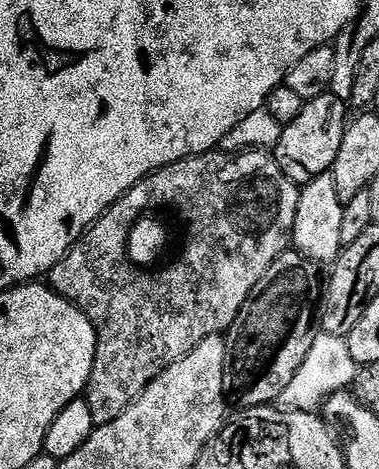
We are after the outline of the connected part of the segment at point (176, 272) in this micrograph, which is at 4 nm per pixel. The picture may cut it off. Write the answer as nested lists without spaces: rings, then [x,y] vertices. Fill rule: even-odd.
[[[213,150],[205,152],[203,156],[188,156],[185,160],[174,162],[170,166],[160,168],[151,176],[142,178],[118,202],[111,206],[98,217],[94,223],[84,231],[83,237],[76,241],[67,256],[64,256],[57,264],[52,267],[50,273],[50,286],[62,298],[66,298],[82,314],[90,318],[90,322],[96,331],[96,357],[94,358],[94,370],[90,370],[88,387],[86,389],[86,399],[90,406],[90,414],[94,414],[96,425],[109,424],[114,422],[128,407],[138,399],[141,394],[147,390],[151,380],[157,380],[174,362],[186,358],[198,347],[206,338],[219,336],[227,333],[232,327],[232,323],[238,318],[246,298],[250,298],[250,290],[262,282],[262,274],[270,270],[270,266],[284,252],[289,251],[292,244],[292,231],[294,230],[294,218],[298,210],[298,198],[300,197],[300,188],[290,179],[278,166],[275,155],[269,154],[264,150],[245,150],[235,154]],[[151,208],[165,208],[168,212],[173,212],[180,219],[180,224],[184,227],[184,253],[177,258],[173,264],[165,266],[161,272],[152,272],[156,270],[145,270],[137,266],[128,259],[128,239],[130,230],[141,220],[147,217]]]

